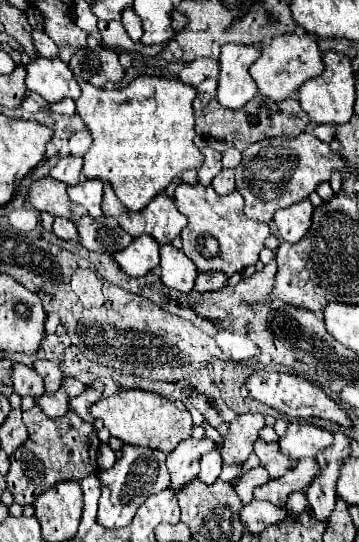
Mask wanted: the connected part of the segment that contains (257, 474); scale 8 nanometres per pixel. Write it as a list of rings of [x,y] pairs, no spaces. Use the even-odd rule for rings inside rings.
[[[258,466],[258,468],[246,470],[246,472],[240,476],[240,480],[238,480],[238,484],[234,486],[234,490],[236,490],[236,494],[240,496],[240,500],[242,500],[244,504],[248,504],[248,502],[254,500],[254,498],[252,498],[252,490],[254,490],[256,486],[268,482],[268,480],[270,480],[268,472],[266,472],[262,466]]]

